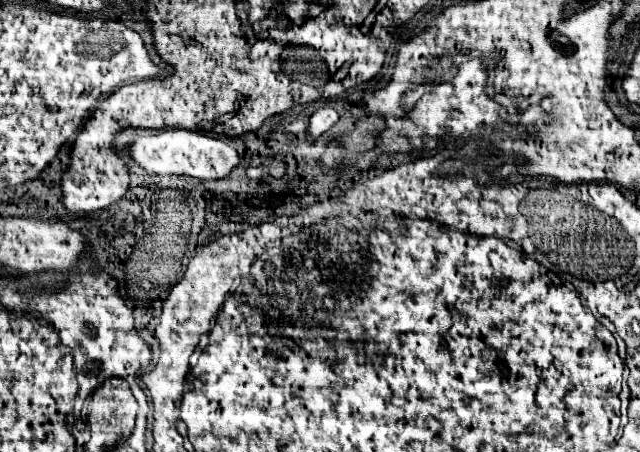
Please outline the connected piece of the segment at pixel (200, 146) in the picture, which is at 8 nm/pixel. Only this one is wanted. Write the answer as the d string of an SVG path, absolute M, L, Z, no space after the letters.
M164 129L156 135L136 135L134 143L126 149L126 157L140 165L148 173L156 175L190 175L198 179L220 179L238 165L238 153L234 147L200 131Z

